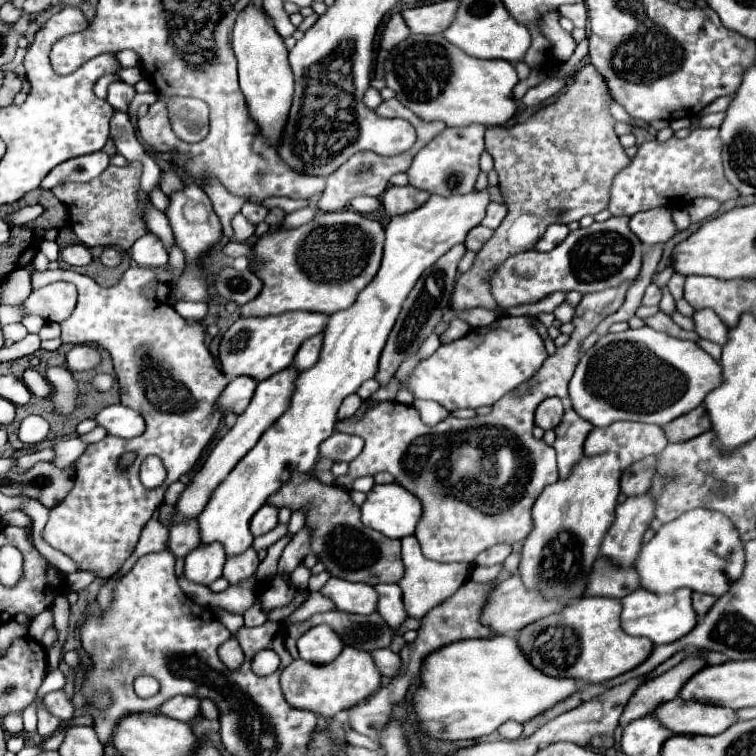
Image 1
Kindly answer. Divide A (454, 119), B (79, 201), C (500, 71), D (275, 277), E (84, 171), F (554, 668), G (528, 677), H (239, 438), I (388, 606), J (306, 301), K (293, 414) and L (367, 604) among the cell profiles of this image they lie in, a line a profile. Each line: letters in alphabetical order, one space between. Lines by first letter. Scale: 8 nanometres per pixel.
A C
B
D J
E
F
G
H
I
K
L

